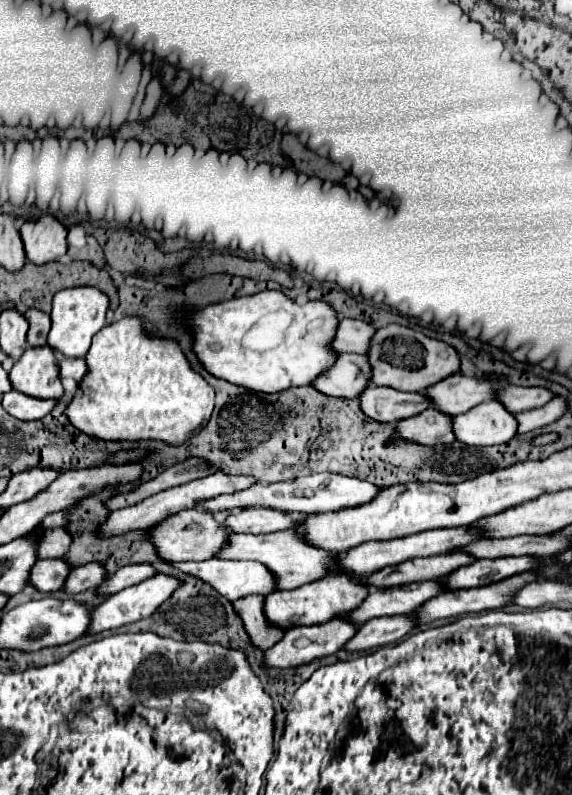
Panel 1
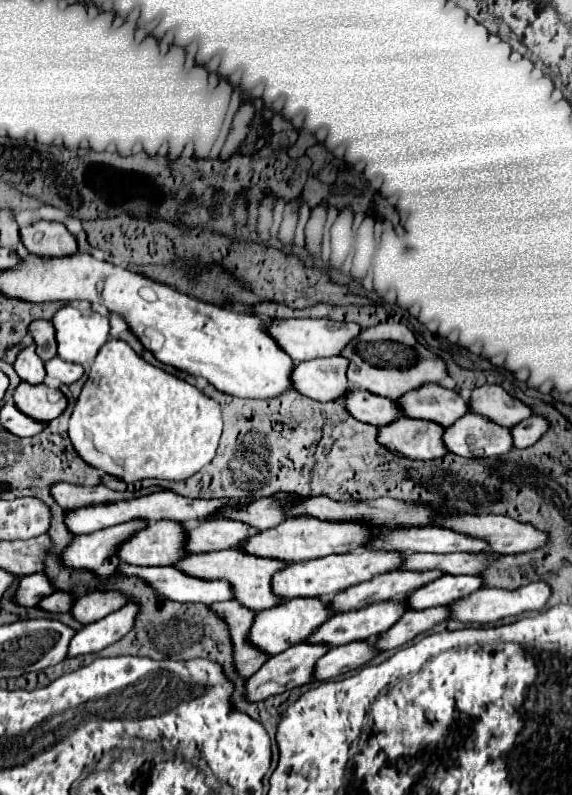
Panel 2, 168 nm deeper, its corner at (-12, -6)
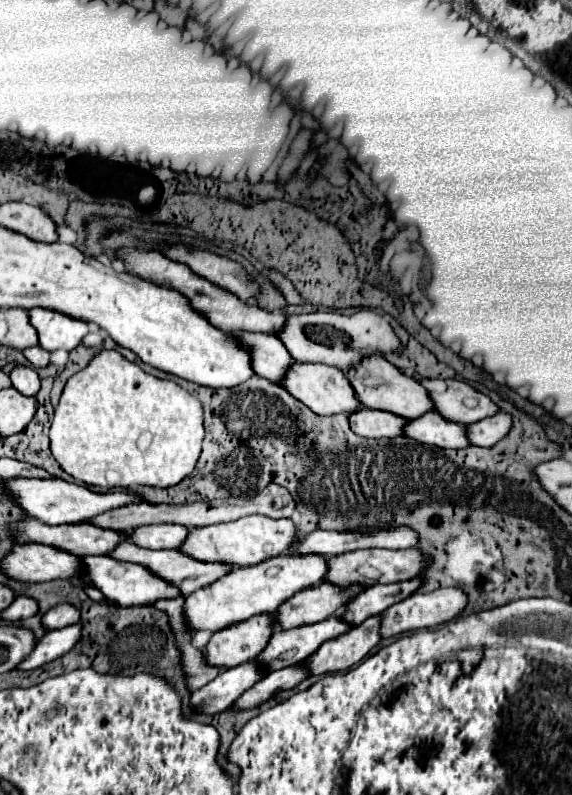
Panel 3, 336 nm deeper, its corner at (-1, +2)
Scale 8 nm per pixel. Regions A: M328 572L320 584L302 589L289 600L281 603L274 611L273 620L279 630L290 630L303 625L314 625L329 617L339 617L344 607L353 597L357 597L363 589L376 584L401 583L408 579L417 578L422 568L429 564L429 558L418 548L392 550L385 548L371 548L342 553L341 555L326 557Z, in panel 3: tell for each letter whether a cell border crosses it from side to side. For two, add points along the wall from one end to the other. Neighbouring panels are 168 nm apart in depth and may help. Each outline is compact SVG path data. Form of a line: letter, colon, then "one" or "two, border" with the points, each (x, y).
A: two, border (323, 581), (330, 582), (336, 587), (341, 586), (345, 588), (357, 584), (363, 588)

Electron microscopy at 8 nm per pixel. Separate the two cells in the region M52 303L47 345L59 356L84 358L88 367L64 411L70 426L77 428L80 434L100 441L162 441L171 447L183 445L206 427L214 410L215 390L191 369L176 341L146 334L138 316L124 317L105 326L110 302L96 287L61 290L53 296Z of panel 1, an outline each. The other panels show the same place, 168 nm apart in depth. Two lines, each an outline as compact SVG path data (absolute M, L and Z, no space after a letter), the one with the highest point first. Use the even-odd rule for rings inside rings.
M74 287L56 293L52 303L47 345L58 352L59 356L84 358L89 351L93 336L106 324L107 309L110 306L109 298L96 287Z
M138 316L124 317L119 321L103 326L103 329L93 336L89 351L85 354L84 360L88 369L86 370L85 376L78 381L77 390L74 395L71 396L69 405L67 405L67 408L64 411L70 426L77 428L77 431L80 431L80 434L89 435L89 438L100 441L162 441L163 443L167 443L167 445L171 445L171 447L179 447L180 445L183 445L187 439L191 440L194 438L200 429L206 427L207 423L211 420L216 398L213 386L207 384L199 373L196 373L191 369L192 367L189 365L190 362L187 357L185 357L182 348L176 341L168 338L156 338L146 334L142 328L142 319Z

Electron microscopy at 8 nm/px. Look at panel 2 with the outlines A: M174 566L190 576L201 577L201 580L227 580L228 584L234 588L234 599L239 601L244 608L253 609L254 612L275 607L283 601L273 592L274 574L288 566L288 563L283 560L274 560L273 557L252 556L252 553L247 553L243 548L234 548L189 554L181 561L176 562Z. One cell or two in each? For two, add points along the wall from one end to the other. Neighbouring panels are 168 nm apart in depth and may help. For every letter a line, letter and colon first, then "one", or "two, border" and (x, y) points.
A: one

